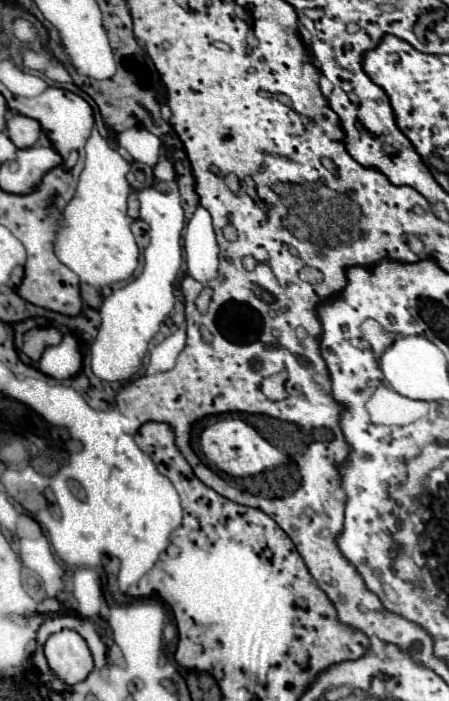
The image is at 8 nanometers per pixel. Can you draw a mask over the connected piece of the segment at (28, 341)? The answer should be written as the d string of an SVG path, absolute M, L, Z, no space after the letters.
M36 327L36 329L30 329L24 335L24 347L22 347L22 351L32 361L38 361L42 357L46 347L58 345L60 341L62 341L62 333L56 327Z

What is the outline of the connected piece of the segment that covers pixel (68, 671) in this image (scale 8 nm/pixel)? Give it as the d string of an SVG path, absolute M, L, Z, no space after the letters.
M72 629L54 633L46 641L44 653L46 653L48 665L52 667L52 671L60 679L64 679L68 685L84 681L94 667L92 653L84 637Z

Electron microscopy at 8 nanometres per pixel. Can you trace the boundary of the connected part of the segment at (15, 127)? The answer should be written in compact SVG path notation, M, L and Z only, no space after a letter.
M14 111L6 119L6 131L8 131L12 143L18 149L26 149L26 147L36 145L38 137L42 133L42 127L40 127L40 123L36 119L24 117L18 111Z

